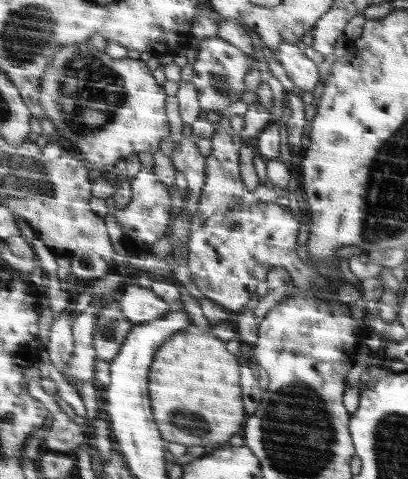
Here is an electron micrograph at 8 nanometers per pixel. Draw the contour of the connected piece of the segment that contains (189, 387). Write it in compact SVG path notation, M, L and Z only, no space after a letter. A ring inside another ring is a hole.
M194 325L177 334L166 348L162 346L162 352L156 352L158 360L150 372L150 396L154 396L154 416L158 416L161 436L188 448L224 444L242 430L246 420L240 396L240 364L212 332ZM182 418L188 424L180 424Z

